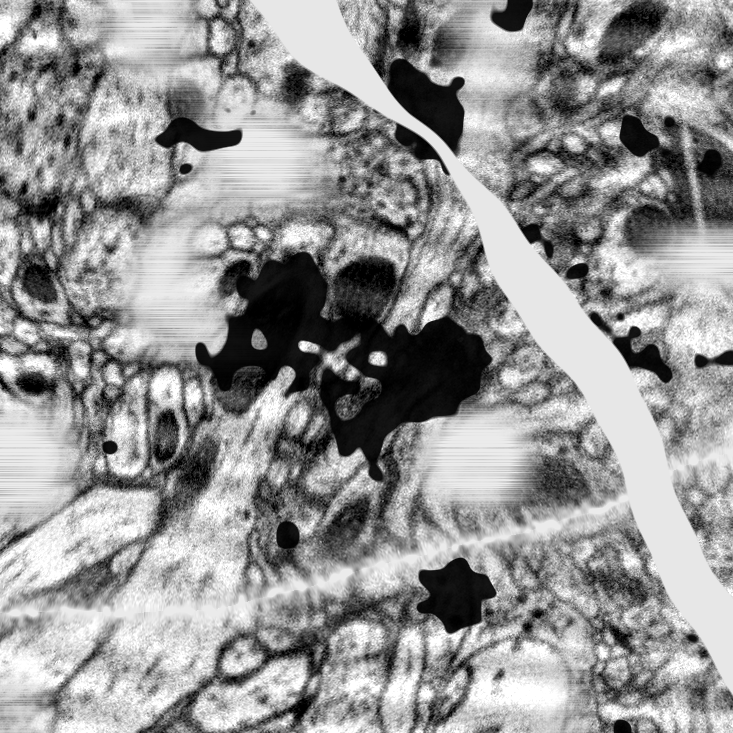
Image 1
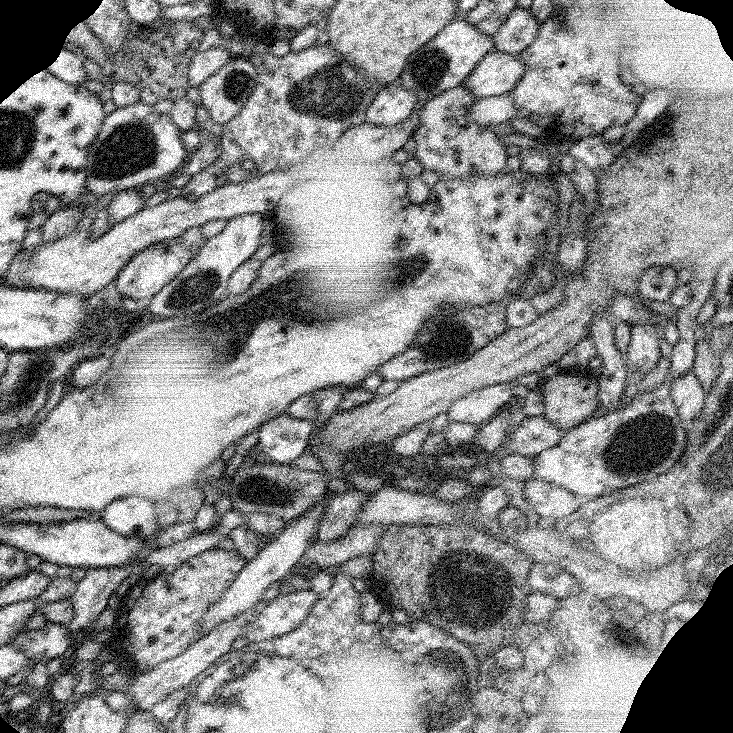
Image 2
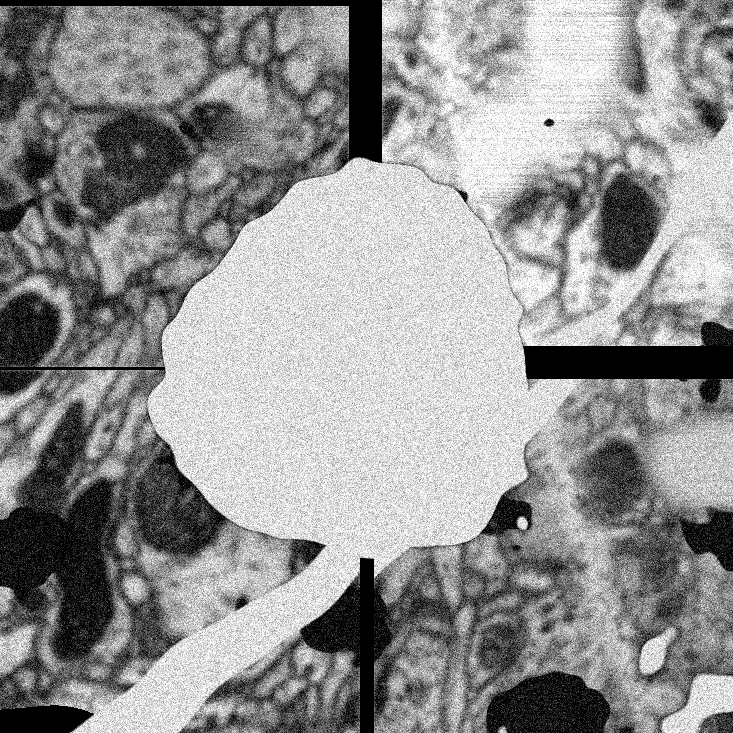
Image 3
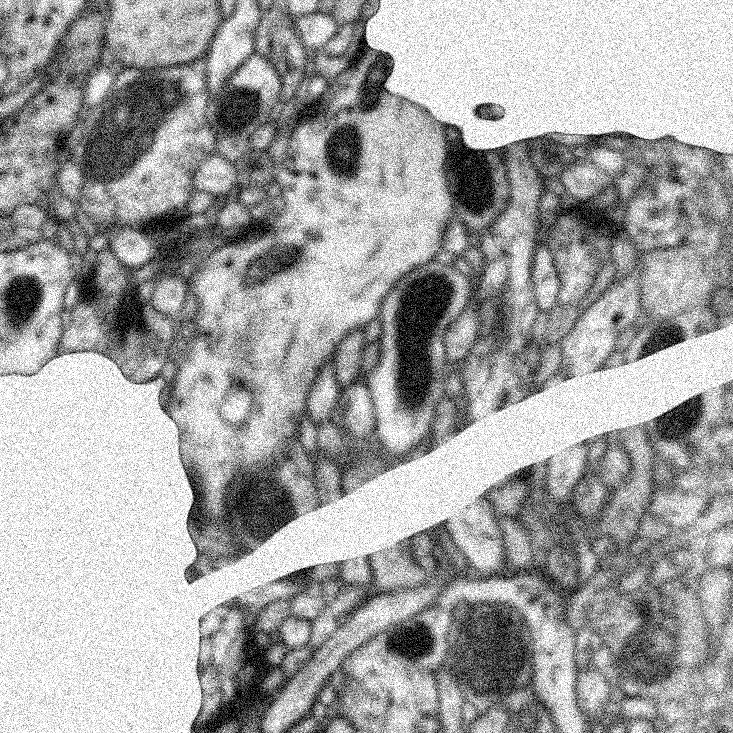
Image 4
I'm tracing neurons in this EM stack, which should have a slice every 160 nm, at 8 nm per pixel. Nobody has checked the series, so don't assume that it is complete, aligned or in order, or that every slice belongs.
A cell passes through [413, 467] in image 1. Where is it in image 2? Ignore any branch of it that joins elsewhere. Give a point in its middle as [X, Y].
[341, 513]

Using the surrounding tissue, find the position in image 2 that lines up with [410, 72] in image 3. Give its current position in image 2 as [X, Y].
[567, 176]

